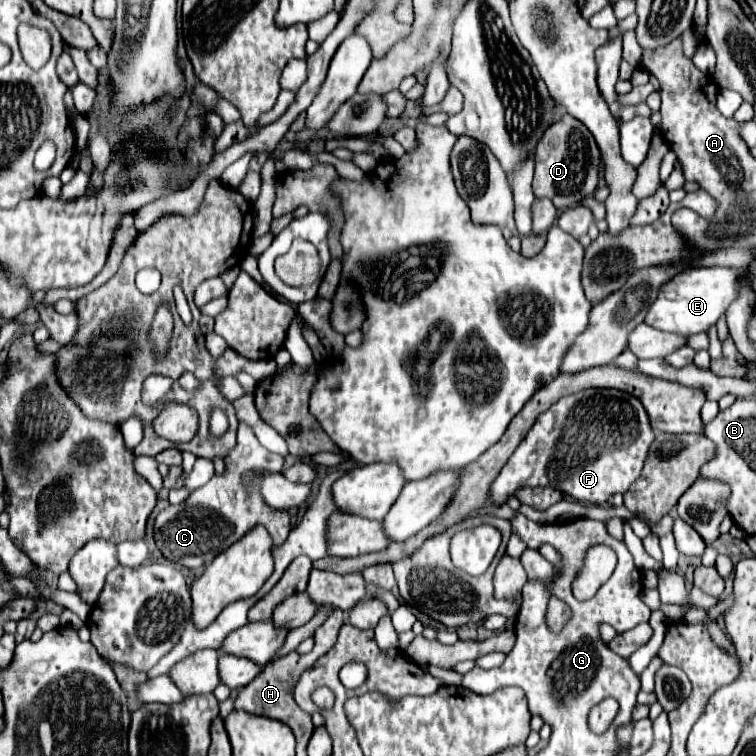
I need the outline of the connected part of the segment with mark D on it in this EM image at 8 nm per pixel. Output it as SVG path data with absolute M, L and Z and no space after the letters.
M565 114L543 134L535 150L533 192L537 198L549 198L559 212L581 204L583 198L593 196L599 182L601 152L593 134L573 116Z

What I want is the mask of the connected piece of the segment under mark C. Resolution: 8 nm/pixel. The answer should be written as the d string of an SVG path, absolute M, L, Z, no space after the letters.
M239 422L237 430L237 450L225 458L227 472L223 476L215 474L215 478L193 490L191 496L179 506L167 506L155 520L155 542L163 556L171 562L177 562L185 568L201 568L207 566L217 554L227 550L233 542L241 540L249 526L265 526L271 534L273 546L285 542L291 532L291 514L287 508L273 508L265 504L259 486L245 486L243 474L263 470L269 474L279 474L283 470L285 458L269 452L255 436L253 428L245 422Z

